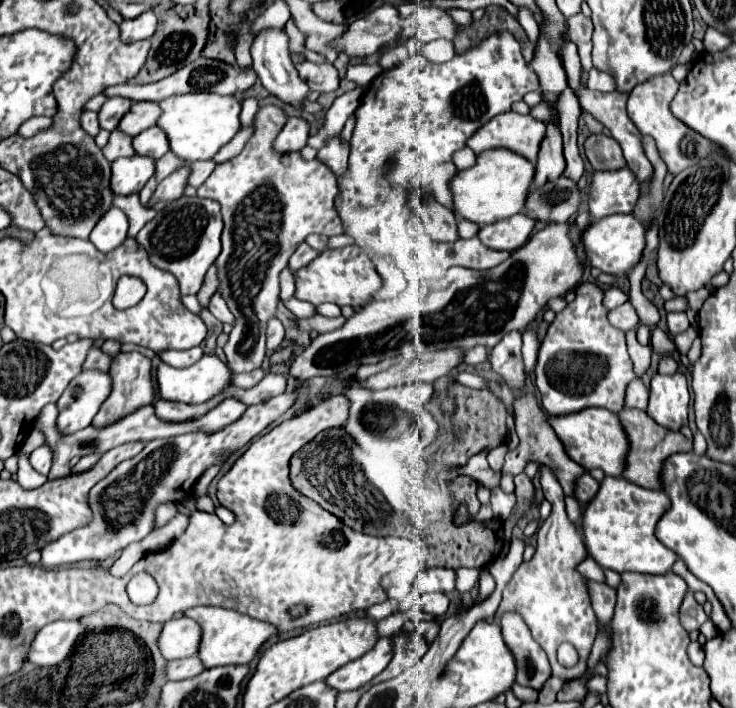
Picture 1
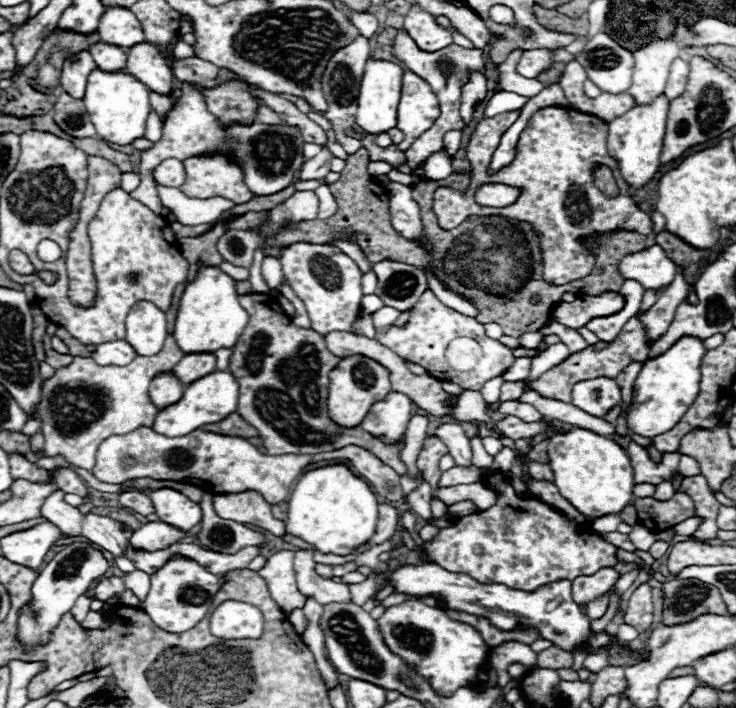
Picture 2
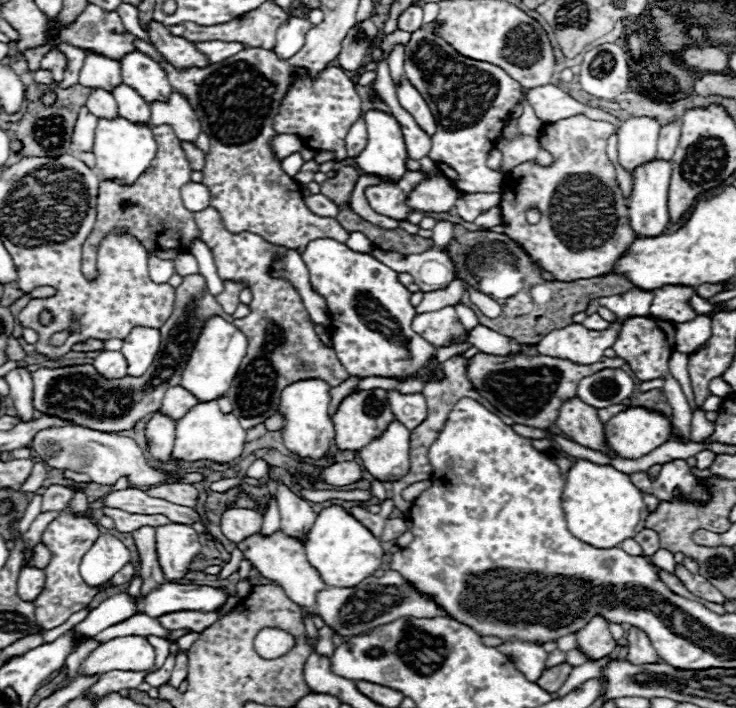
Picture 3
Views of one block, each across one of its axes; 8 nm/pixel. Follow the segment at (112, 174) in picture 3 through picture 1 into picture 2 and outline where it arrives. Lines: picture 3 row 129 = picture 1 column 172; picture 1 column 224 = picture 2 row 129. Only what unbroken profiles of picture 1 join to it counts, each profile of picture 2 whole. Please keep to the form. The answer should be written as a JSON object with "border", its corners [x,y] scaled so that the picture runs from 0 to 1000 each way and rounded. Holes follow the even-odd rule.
{"border":[[[128,96],[120,105],[120,124],[114,133],[114,150],[117,158],[130,181],[130,189],[155,203],[177,203],[182,195],[196,192],[196,175],[204,161],[204,130],[201,124],[185,113],[179,105],[168,99],[155,99],[155,102],[139,102],[136,96]]]}

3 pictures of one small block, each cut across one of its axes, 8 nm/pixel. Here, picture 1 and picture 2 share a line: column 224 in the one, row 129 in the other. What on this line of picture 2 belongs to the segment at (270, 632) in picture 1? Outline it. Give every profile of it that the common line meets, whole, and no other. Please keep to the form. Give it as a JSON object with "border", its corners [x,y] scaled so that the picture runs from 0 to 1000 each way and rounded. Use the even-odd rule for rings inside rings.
{"border":[[[899,133],[886,147],[861,150],[842,167],[826,172],[826,218],[840,229],[840,240],[859,266],[872,266],[897,234],[899,198],[905,184],[908,138]]]}

